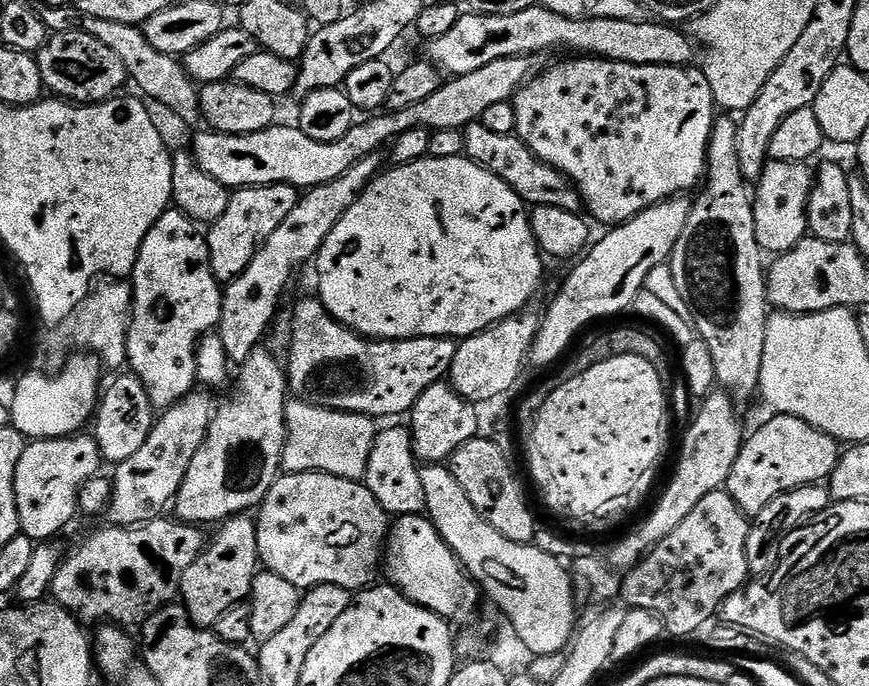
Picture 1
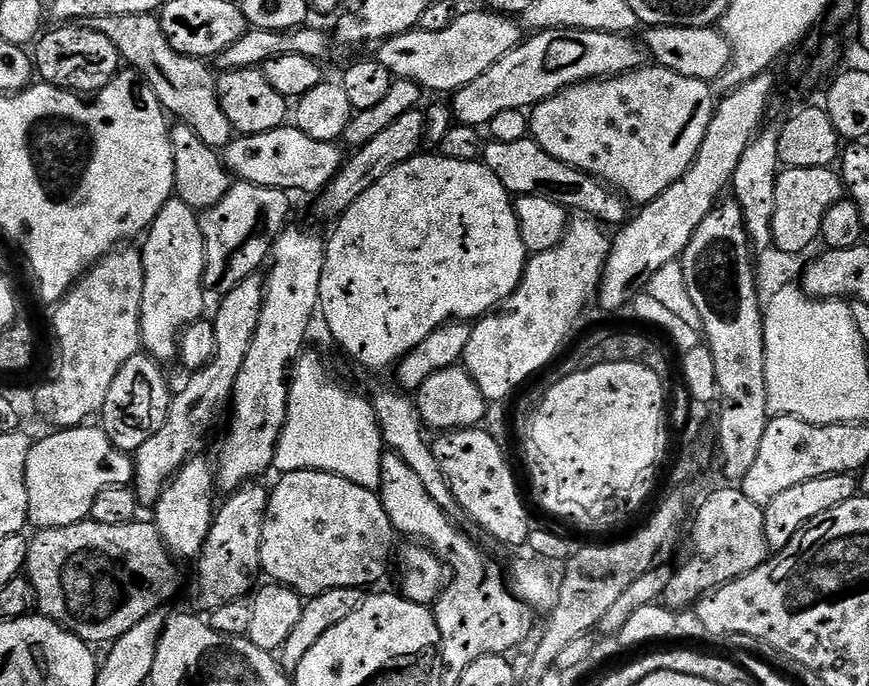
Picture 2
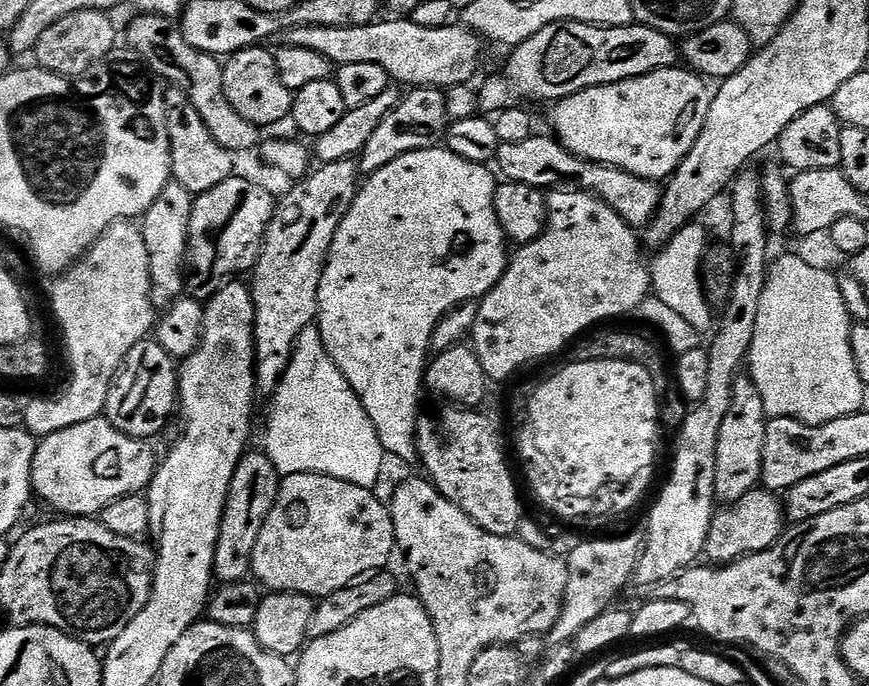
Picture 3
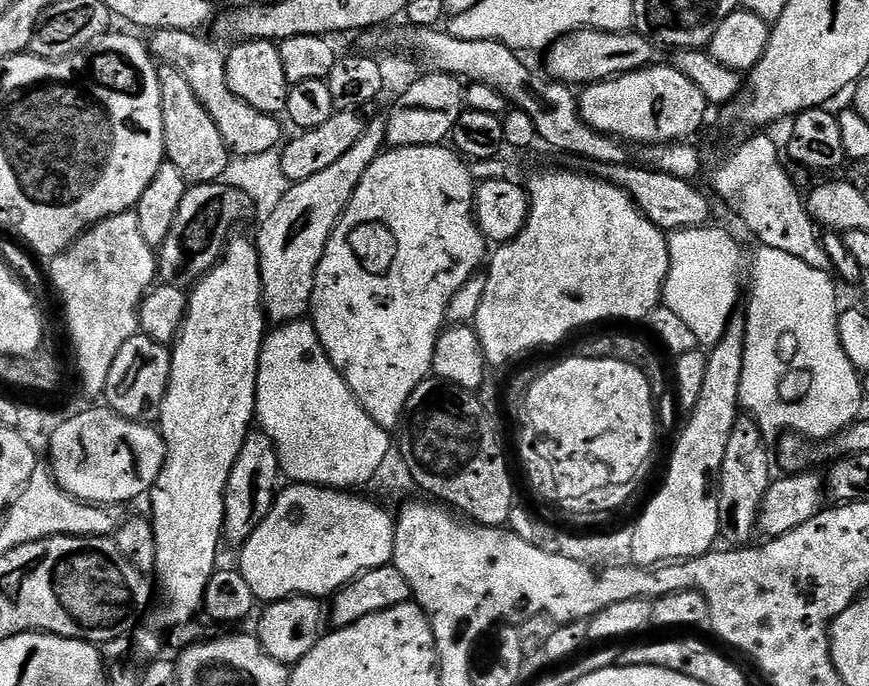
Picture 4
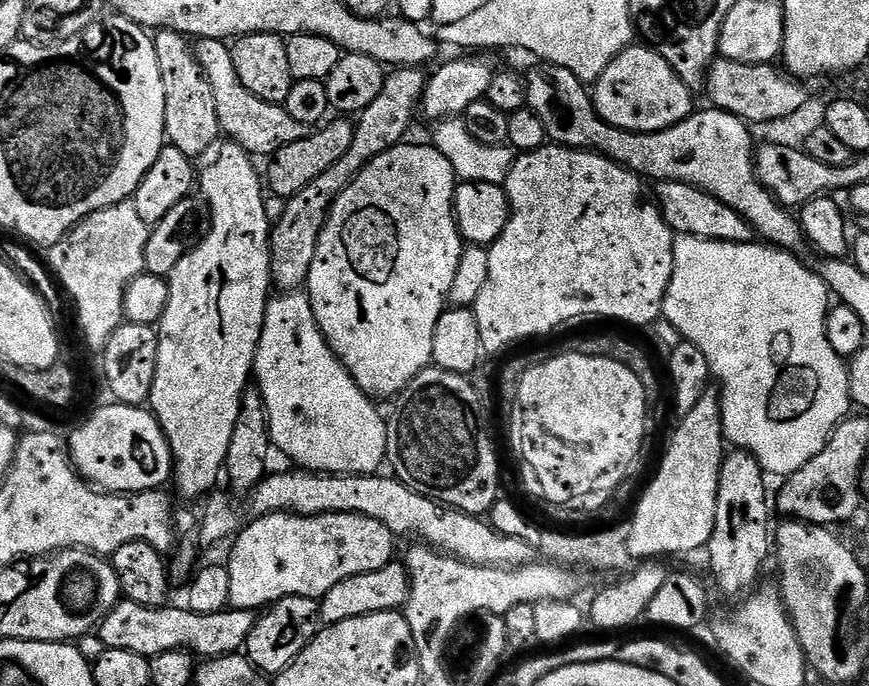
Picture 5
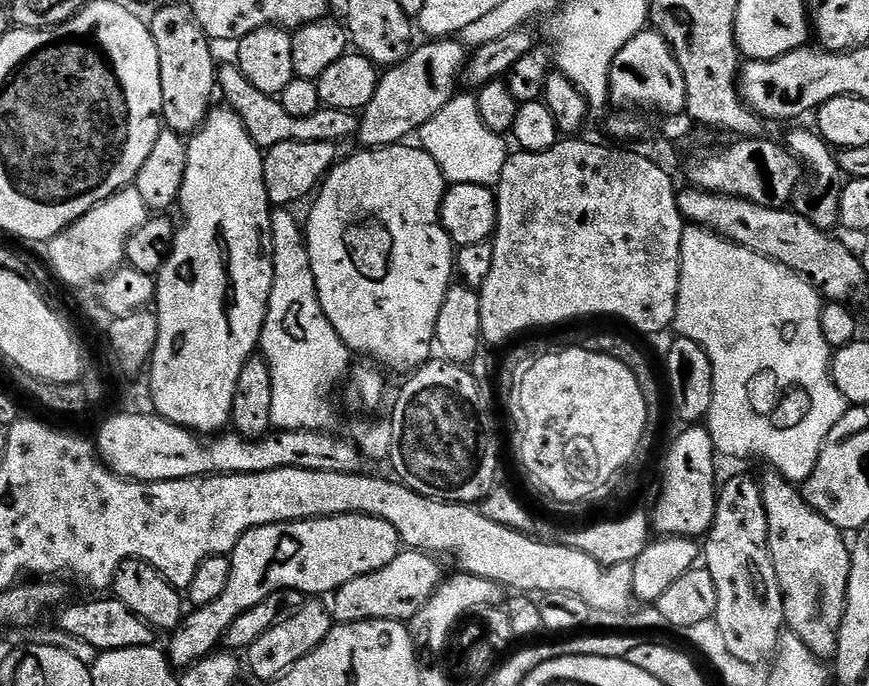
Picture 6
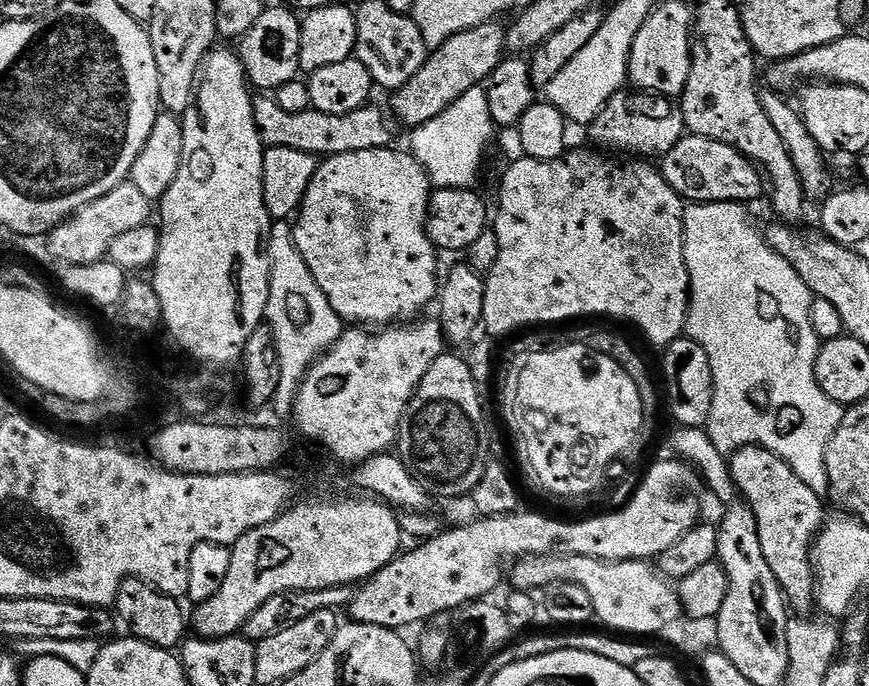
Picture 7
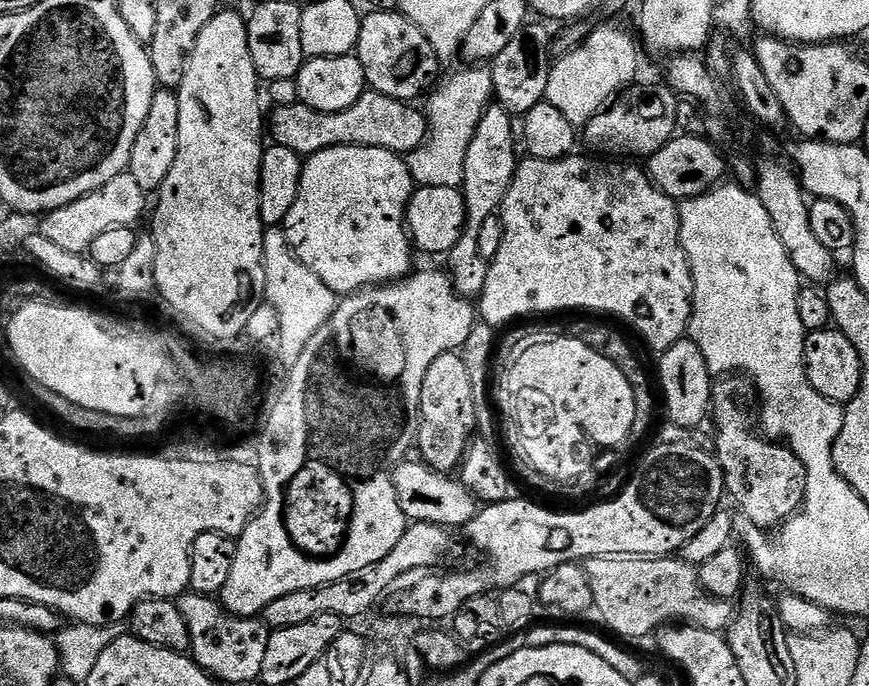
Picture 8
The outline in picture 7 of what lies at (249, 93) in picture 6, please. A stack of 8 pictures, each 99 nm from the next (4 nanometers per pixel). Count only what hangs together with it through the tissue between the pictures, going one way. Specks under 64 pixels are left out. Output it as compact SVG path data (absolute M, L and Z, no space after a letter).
M260 94L253 99L254 122L260 131L260 138L270 148L290 146L292 150L306 150L317 158L346 154L354 150L386 148L393 143L398 121L391 111L379 108L375 102L363 104L350 114L322 114L309 110L302 114L286 114L282 106L271 95Z

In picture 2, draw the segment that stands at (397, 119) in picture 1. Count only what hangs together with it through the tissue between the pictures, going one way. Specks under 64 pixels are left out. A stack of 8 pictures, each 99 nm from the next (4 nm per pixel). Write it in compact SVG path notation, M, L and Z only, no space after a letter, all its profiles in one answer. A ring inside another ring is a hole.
M546 28L532 34L532 37L521 39L517 48L510 50L486 74L478 74L474 82L462 86L451 97L452 114L455 123L465 124L471 128L483 129L502 110L518 110L523 108L531 110L543 100L549 100L562 89L569 88L572 84L583 84L586 80L599 80L609 76L621 76L623 72L635 72L636 69L645 67L649 63L648 47L643 39L632 34L618 32L599 32L585 28ZM295 126L275 128L253 136L237 135L223 149L222 155L228 171L243 183L283 188L292 194L323 192L346 159L345 149L339 143L315 140Z

